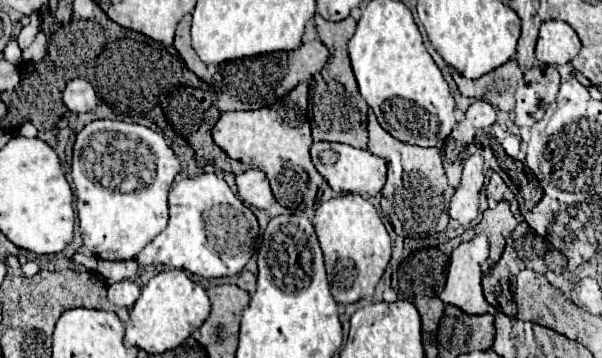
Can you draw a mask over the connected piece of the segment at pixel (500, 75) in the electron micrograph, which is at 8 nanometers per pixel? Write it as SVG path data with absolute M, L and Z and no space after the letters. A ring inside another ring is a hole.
M510 60L502 64L498 70L492 70L490 74L484 74L478 80L466 80L454 74L454 82L458 84L458 90L462 96L486 100L504 112L512 112L514 110L514 90L522 76L524 74L518 68L518 64Z

